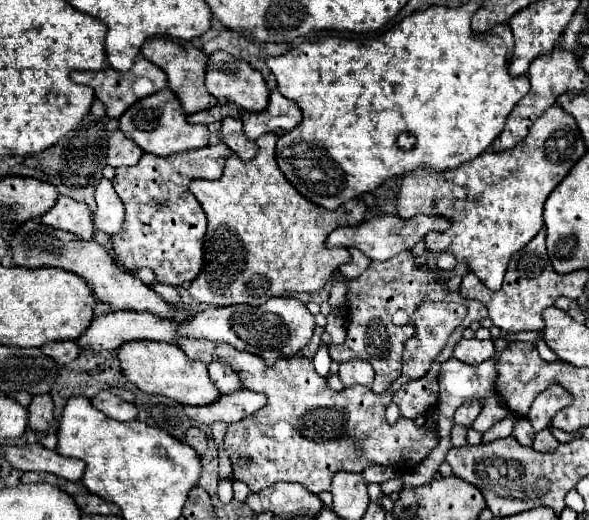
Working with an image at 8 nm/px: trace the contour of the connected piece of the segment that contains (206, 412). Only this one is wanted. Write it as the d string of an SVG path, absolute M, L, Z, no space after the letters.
M252 390L236 392L234 396L222 394L222 400L216 400L214 404L206 406L186 406L186 414L202 424L214 424L214 422L240 422L246 416L252 416L256 410L260 410L266 404L266 396Z

